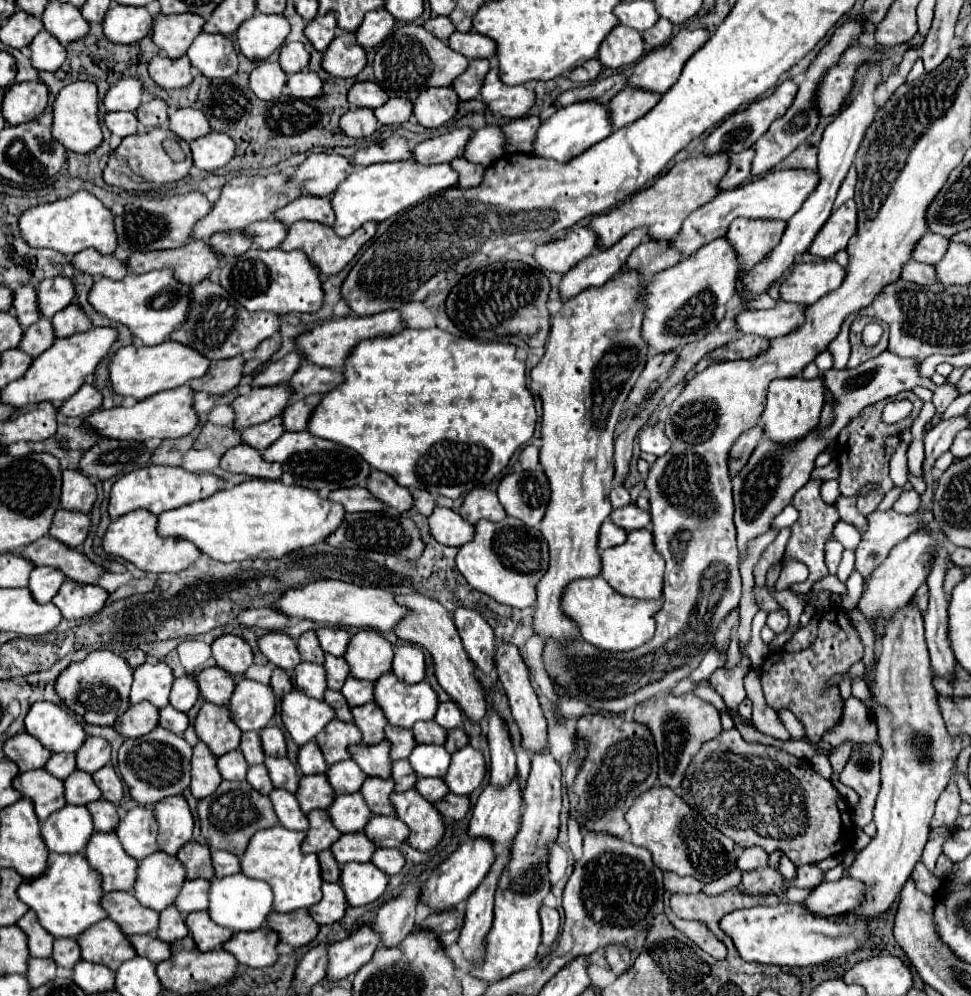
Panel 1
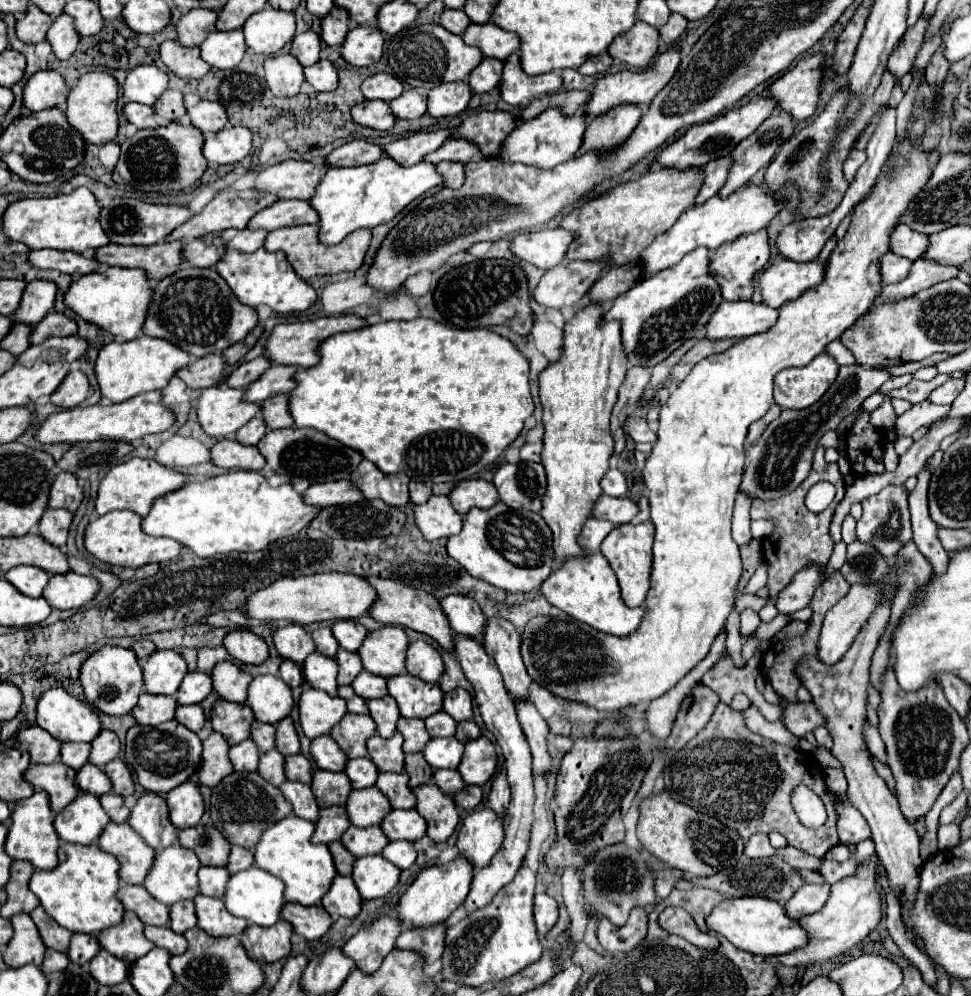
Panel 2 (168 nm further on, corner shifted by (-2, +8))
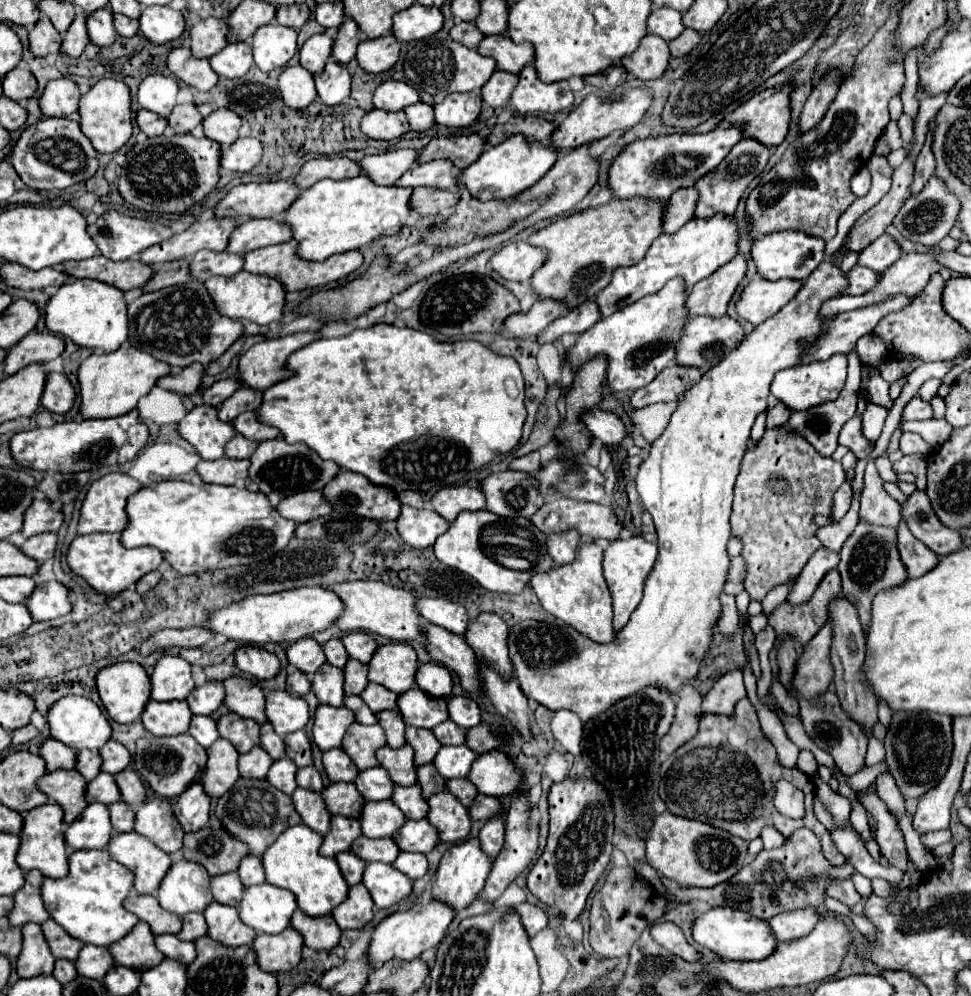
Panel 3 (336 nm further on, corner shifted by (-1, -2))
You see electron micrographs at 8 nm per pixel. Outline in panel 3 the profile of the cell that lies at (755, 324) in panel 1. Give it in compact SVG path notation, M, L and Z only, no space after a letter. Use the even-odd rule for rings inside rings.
M695 316L687 320L687 328L683 332L683 340L679 342L679 354L677 354L677 364L683 366L699 366L703 370L713 368L715 364L719 364L727 354L731 354L745 338L745 330L743 326L729 318L729 316L721 316L721 318L709 318L709 316Z

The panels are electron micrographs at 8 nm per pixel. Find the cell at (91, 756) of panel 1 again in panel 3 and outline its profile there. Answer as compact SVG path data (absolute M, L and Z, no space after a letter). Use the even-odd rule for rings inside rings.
M109 740L101 750L101 770L125 770L131 762L131 754L127 754L127 748L115 740Z

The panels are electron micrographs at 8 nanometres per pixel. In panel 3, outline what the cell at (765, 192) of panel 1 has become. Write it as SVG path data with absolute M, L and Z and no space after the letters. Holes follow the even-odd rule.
M723 212L711 218L693 218L681 230L673 234L663 234L653 240L645 258L629 268L617 268L611 284L599 292L597 302L603 318L613 314L617 308L635 302L647 294L659 292L667 280L681 276L687 282L687 290L693 288L695 282L711 276L717 268L727 264L739 252L739 226L733 216Z

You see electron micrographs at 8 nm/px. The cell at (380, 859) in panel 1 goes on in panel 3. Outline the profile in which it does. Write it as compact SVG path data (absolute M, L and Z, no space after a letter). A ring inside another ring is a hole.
M401 852L393 862L393 866L399 868L399 872L403 872L411 880L417 880L427 874L427 858L415 852Z

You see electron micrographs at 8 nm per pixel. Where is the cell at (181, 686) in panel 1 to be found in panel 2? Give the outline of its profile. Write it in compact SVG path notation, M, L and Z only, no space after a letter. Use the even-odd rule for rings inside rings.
M190 672L186 674L180 690L178 690L178 704L200 704L212 692L212 678L204 672Z

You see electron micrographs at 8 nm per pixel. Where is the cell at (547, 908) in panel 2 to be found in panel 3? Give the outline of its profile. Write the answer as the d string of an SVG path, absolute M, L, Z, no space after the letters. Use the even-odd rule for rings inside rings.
M529 902L519 904L517 906L517 912L521 914L523 926L525 926L525 930L527 930L529 936L535 936L537 932L541 932L543 928L547 928L547 924L549 924L547 912L543 908L539 908L539 906L529 904Z

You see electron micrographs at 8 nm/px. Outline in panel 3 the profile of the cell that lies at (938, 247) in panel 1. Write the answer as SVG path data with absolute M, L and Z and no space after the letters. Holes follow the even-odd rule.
M883 234L883 236L879 236L873 244L869 244L859 254L859 262L857 264L873 268L875 272L883 272L885 268L889 268L891 264L895 264L901 256L903 256L901 244L893 236Z

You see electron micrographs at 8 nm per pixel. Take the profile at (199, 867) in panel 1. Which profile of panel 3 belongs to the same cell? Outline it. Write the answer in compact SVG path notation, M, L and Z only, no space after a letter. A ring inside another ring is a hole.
M205 826L205 828L201 828L195 834L185 834L185 838L183 838L183 858L189 860L189 862L197 862L197 864L205 866L205 870L209 872L209 876L219 876L219 874L227 874L227 872L237 870L239 860L243 856L247 856L247 854L249 854L247 846L243 842L235 840L223 828L213 830L209 826Z

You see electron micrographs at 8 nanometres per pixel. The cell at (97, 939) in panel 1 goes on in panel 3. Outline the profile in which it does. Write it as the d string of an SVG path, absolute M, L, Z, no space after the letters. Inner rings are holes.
M137 922L127 936L113 942L107 950L111 952L115 964L121 964L121 966L127 966L127 968L133 968L133 970L147 970L147 968L153 968L155 964L159 964L159 960L165 958L155 948L153 938L155 936L151 934L149 924Z

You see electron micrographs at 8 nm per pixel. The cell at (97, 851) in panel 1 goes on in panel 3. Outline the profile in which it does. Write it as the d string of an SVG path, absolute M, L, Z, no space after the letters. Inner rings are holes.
M137 832L115 834L109 840L107 850L113 860L135 874L133 888L139 894L155 894L159 880L163 880L163 872L171 866L171 858Z

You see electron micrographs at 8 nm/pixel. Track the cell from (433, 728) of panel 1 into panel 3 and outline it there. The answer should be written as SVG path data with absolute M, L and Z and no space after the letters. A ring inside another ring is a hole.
M445 720L443 724L435 726L433 728L433 734L435 738L441 742L441 744L463 744L465 742L465 730L459 728L455 722L451 720Z

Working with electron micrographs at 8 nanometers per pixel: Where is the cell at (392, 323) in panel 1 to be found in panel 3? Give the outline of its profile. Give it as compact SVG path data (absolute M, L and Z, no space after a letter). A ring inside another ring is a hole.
M299 332L255 344L239 360L243 384L267 390L269 386L295 376L295 372L287 368L287 358L319 338L323 338L321 332Z

